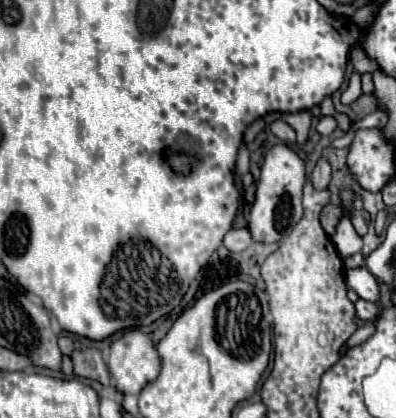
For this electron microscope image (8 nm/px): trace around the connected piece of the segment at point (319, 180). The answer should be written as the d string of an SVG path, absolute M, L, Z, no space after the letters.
M323 157L315 163L315 169L311 173L311 181L313 181L315 189L323 189L323 187L329 185L329 181L331 181L331 167L329 167L329 163Z

